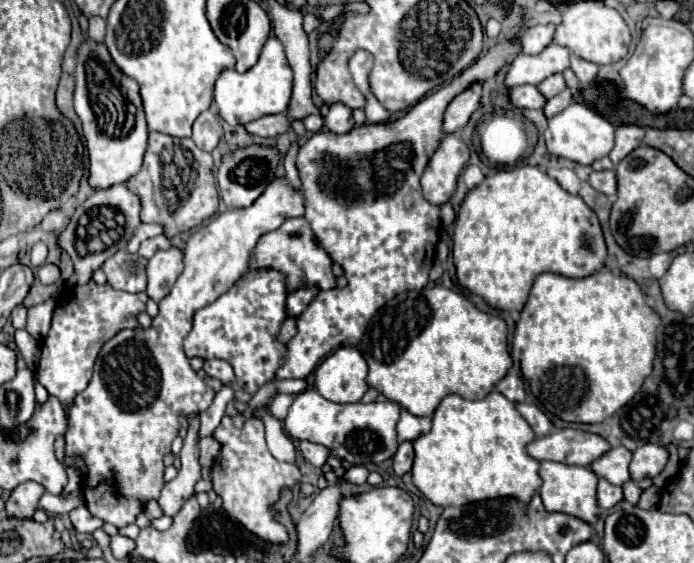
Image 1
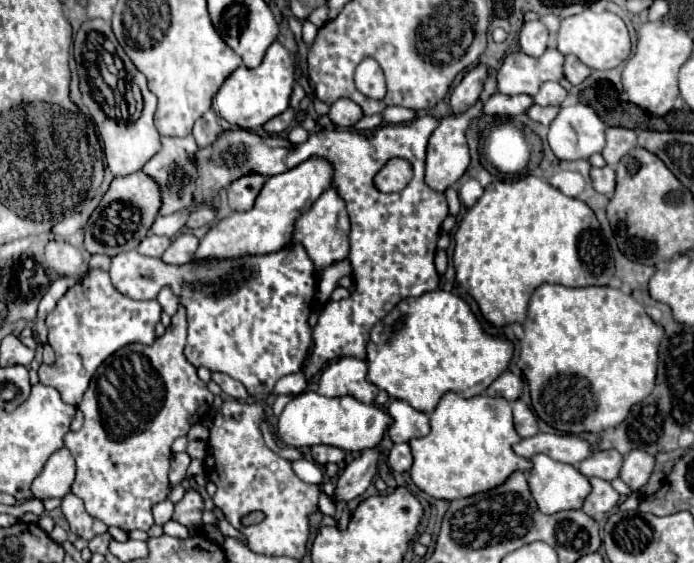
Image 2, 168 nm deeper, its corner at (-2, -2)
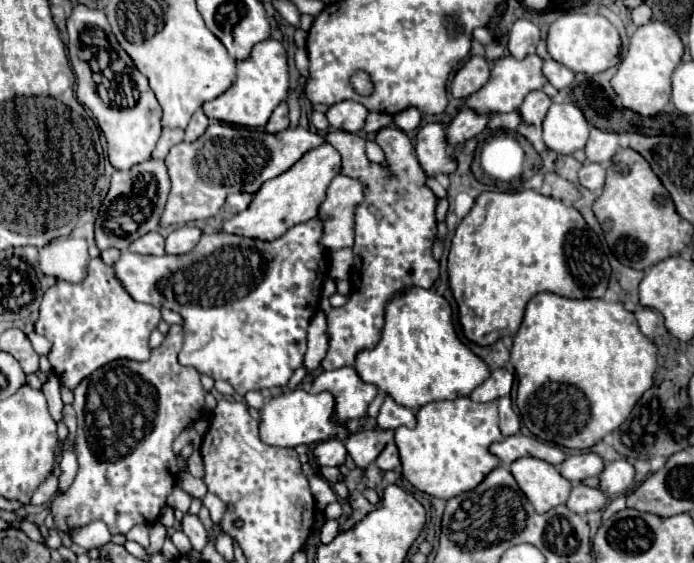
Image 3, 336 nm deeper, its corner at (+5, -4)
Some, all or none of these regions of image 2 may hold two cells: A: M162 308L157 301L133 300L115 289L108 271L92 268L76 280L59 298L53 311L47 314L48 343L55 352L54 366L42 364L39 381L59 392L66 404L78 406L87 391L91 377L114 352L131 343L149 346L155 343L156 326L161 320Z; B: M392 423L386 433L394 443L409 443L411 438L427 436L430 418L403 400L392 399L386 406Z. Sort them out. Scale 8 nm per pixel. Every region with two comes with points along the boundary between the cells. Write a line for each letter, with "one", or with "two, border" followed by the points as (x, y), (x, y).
A: one
B: one

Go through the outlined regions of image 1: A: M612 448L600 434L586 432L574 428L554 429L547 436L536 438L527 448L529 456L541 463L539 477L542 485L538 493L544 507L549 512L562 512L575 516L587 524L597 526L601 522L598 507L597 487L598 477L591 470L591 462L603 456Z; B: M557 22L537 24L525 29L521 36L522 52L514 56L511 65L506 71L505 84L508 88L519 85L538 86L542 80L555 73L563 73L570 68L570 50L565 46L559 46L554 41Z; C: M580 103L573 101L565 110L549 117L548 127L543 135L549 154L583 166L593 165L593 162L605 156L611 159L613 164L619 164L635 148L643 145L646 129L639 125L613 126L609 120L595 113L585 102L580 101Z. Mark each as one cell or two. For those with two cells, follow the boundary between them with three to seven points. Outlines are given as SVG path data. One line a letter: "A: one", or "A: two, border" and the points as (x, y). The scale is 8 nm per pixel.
A: two, border (540, 462), (543, 460), (559, 461), (569, 465), (585, 465), (589, 467)
B: two, border (553, 41), (538, 53), (529, 54), (522, 52)
C: two, border (616, 127), (614, 130), (614, 143), (608, 152), (608, 157)

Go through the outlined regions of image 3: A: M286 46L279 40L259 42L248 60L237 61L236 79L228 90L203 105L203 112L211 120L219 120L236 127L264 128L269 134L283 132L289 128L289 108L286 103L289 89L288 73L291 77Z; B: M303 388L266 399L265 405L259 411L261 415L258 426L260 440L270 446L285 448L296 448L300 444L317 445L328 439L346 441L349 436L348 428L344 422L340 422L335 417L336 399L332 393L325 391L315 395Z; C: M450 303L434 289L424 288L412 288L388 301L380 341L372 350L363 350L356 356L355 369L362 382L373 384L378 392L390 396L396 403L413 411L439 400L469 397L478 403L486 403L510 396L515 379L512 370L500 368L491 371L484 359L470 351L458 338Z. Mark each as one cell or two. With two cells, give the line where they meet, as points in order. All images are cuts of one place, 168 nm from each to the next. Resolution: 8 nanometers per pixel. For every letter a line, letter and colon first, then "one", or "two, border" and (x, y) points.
A: two, border (285, 101), (282, 101), (273, 110), (264, 127)
B: one
C: two, border (491, 371), (489, 376), (469, 394), (469, 397)

